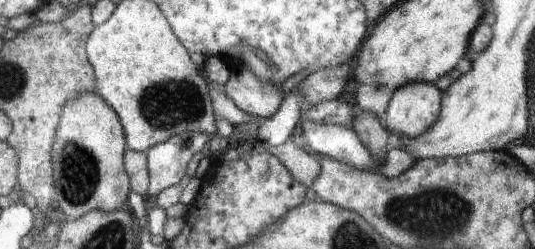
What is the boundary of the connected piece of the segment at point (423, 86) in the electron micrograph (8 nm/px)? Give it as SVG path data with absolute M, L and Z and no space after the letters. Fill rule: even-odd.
M407 82L396 87L386 107L385 129L389 135L417 137L437 119L440 97L434 83Z

